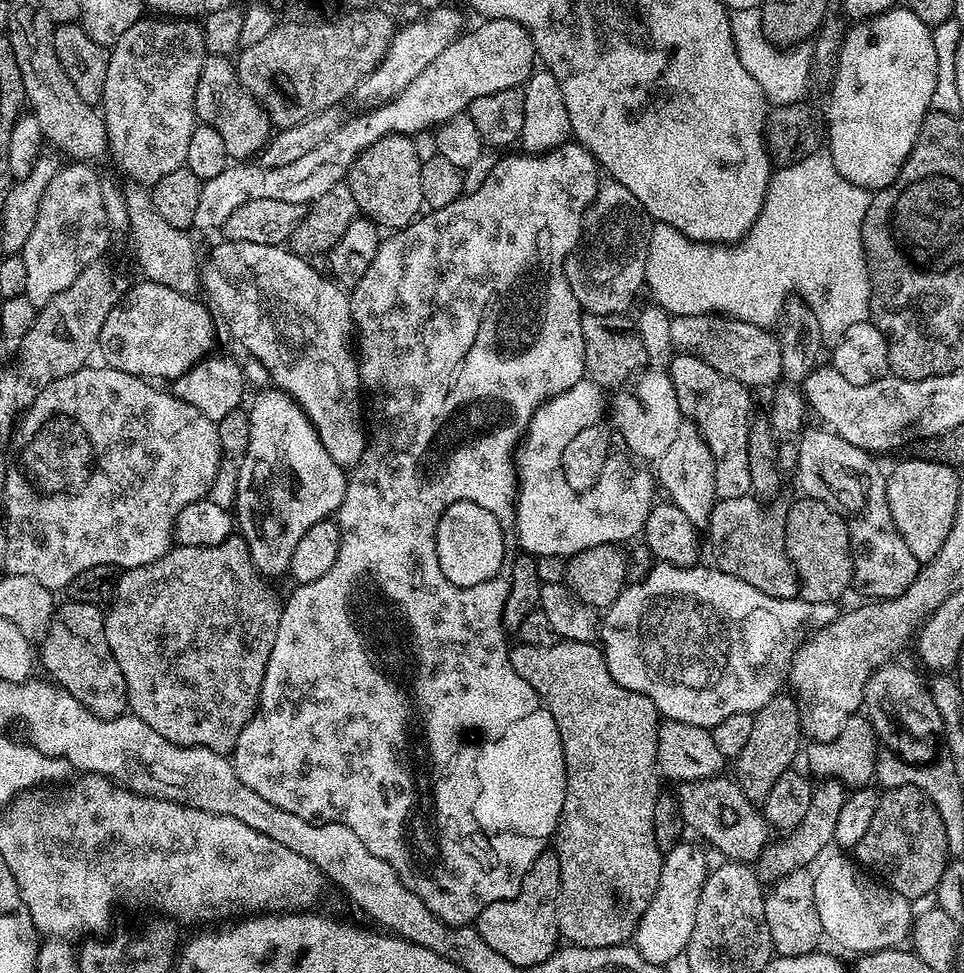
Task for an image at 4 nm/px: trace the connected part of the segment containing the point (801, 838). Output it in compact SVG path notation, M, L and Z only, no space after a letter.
M839 780L820 782L813 787L810 808L797 828L787 833L786 840L769 843L760 855L758 861L758 875L761 881L775 882L781 876L791 872L799 872L809 867L811 860L814 862L821 859L823 850L827 844L833 843L834 826L838 826L838 818L842 814L842 806L846 797L846 789Z

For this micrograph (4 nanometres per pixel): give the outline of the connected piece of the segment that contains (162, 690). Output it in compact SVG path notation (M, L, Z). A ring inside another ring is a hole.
M239 534L218 546L176 546L158 562L123 569L112 603L106 608L104 629L110 654L114 654L114 662L126 678L131 715L175 744L214 750L223 756L235 752L238 734L260 707L262 678L278 634L282 604L268 584L250 558L248 543Z

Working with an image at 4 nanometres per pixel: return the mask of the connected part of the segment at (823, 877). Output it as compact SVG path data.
M836 854L840 856L832 856L827 859L825 857L820 863L818 870L815 869L813 876L815 878L814 882L814 898L815 905L818 908L819 921L822 922L824 936L827 939L831 939L834 943L838 944L840 947L852 951L852 954L863 954L866 952L876 952L879 949L893 948L901 945L911 933L911 927L914 923L914 917L912 915L911 901L908 901L904 895L899 895L897 892L893 891L892 888L888 887L886 884L867 878L867 875L848 857L848 859L842 857L845 855Z

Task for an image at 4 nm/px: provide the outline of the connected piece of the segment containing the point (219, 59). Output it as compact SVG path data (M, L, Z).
M205 55L202 72L196 86L196 115L214 130L218 130L229 157L236 162L244 162L255 157L273 135L274 125L269 120L264 107L240 85L236 76L236 65L226 56Z

